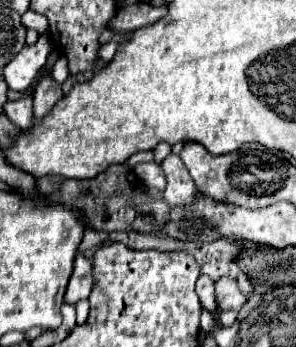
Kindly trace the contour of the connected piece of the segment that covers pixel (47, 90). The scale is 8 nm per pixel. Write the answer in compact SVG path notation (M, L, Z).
M43 78L37 88L35 88L35 94L33 94L33 116L39 120L43 118L45 114L51 112L51 108L55 106L55 102L59 102L63 96L61 92L61 86L51 78Z

